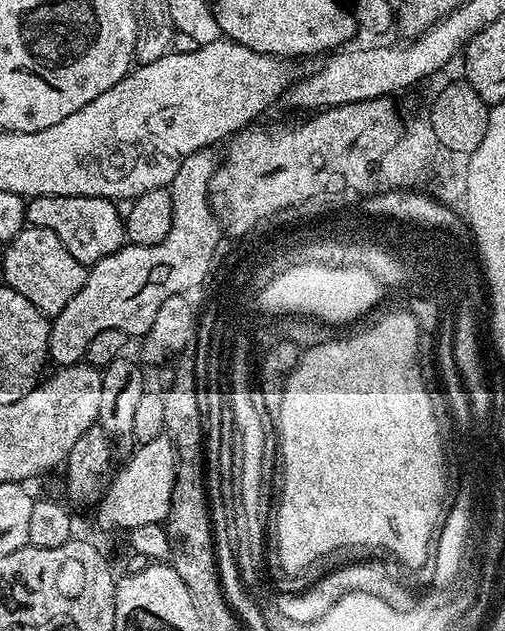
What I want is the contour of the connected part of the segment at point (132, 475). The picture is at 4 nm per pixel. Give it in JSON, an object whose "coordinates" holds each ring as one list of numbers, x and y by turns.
{"coordinates":[[160,436,140,445,125,465,116,469,109,489,96,505,97,520,101,524,114,524,117,528,132,530,148,524,164,525,173,505,173,487,177,477,177,448,168,436]]}

